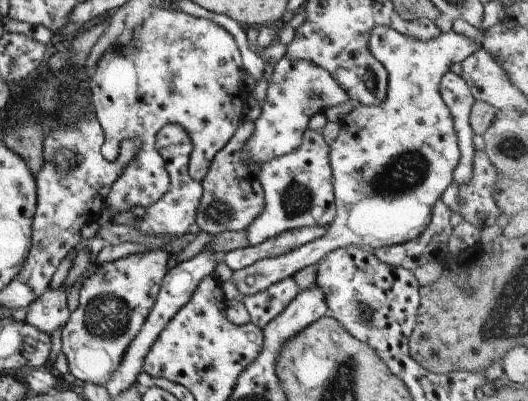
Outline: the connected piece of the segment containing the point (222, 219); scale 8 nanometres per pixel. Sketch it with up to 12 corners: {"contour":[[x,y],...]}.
{"contour":[[240,122],[201,181],[195,227],[246,231],[264,211],[260,164]]}

